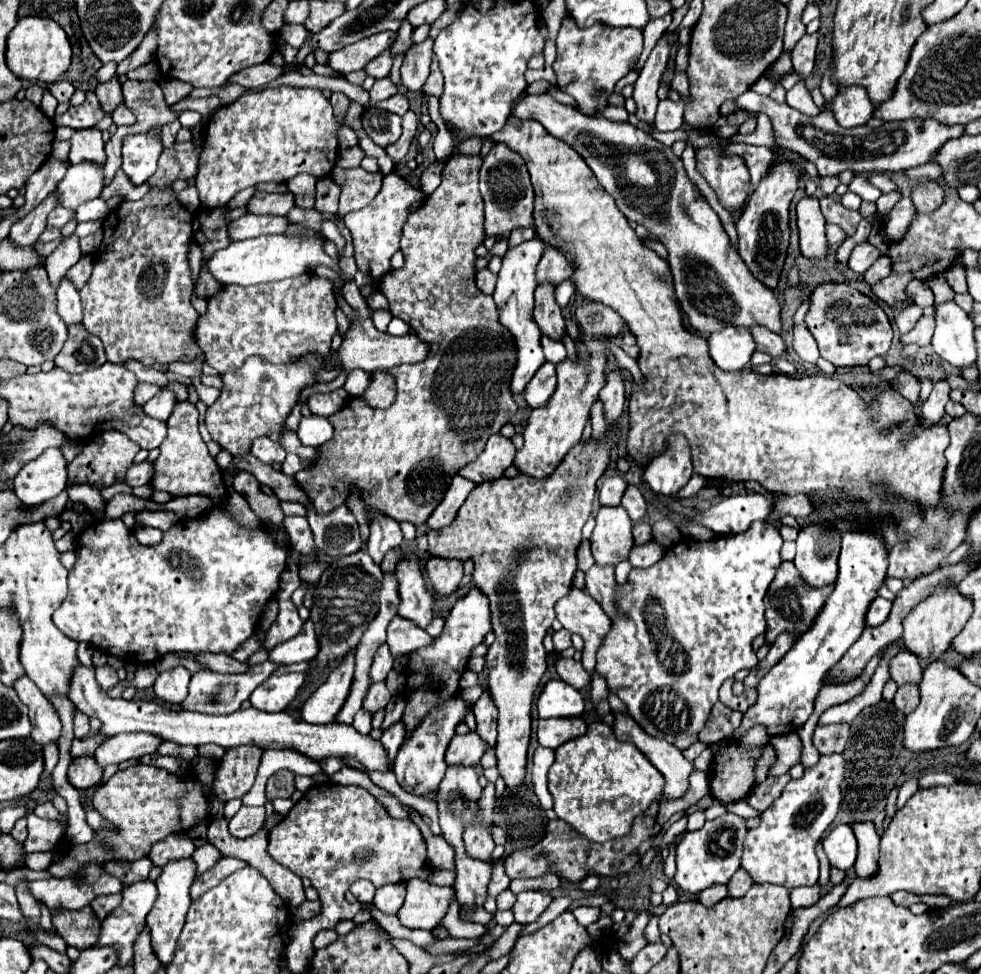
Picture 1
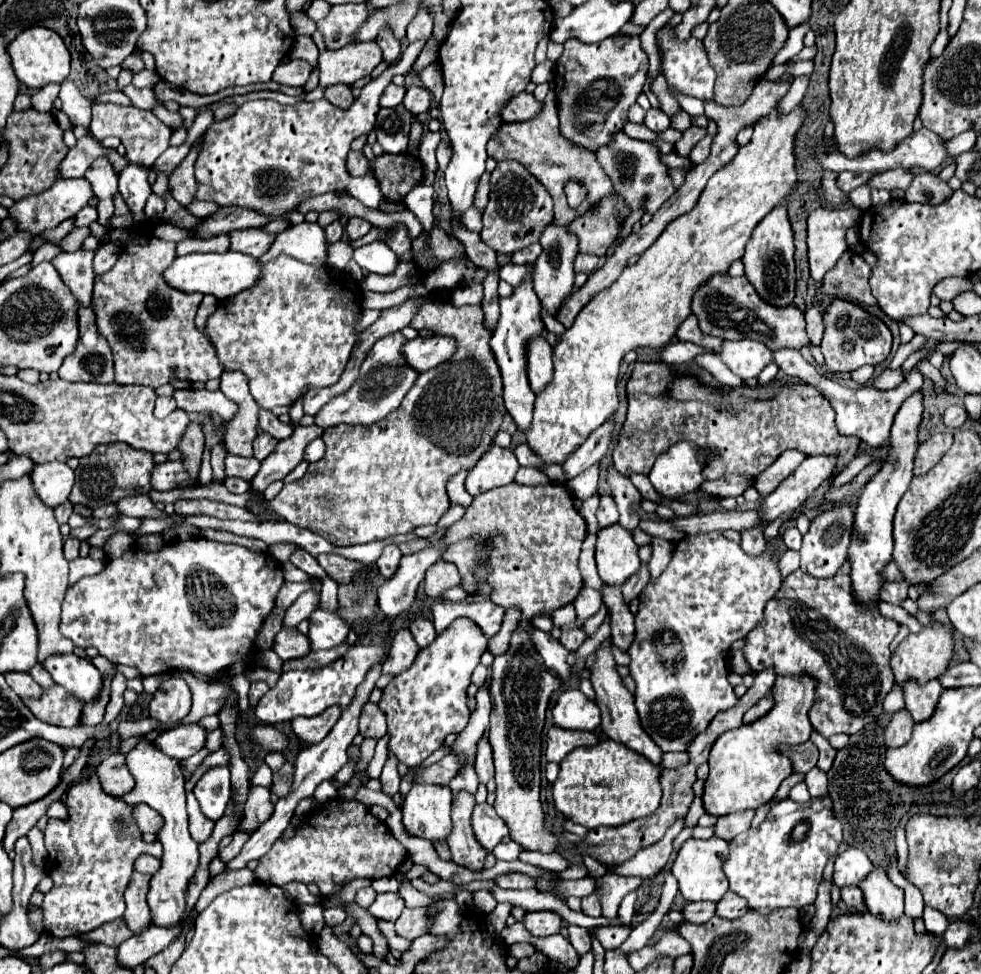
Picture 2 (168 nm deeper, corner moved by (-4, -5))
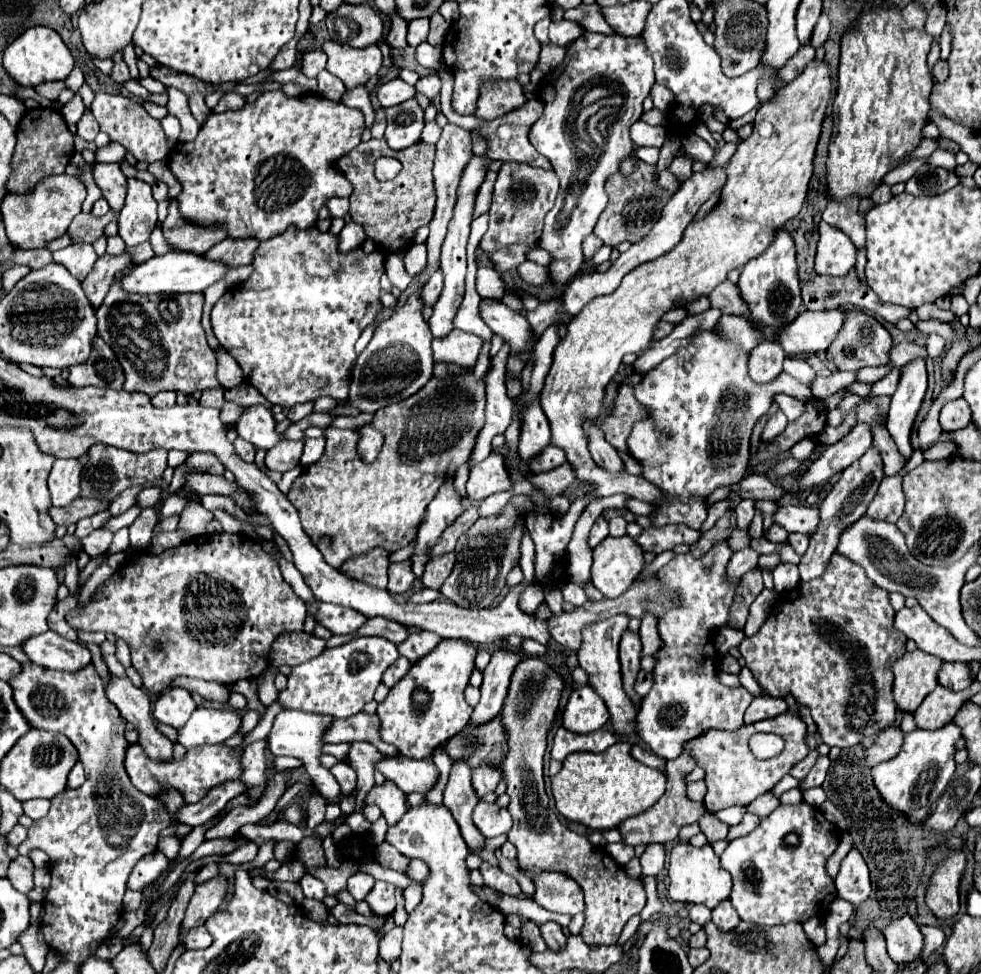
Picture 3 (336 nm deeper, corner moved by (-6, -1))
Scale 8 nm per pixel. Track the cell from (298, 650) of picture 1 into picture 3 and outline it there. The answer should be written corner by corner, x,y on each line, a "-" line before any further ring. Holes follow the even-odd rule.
315,602
315,604
319,606
319,614
317,614
319,624
331,630
333,634
353,634
367,622
367,618
357,610
337,604
325,604
325,602

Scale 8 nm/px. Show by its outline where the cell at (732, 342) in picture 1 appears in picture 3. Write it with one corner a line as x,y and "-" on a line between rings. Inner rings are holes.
761,342
751,350
749,376
755,382
773,382
783,372
783,348
777,342

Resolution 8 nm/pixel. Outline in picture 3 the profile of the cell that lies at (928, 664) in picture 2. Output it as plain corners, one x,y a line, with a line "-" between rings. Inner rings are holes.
919,650
905,654
893,664
893,696
899,710
915,712
921,706
923,698
937,686
937,672
941,664
943,660

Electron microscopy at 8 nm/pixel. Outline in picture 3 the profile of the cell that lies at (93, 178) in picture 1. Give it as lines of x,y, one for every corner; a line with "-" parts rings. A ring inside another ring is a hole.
69,174
43,178
43,182
37,182
35,190
29,190
27,194
7,194
1,204
7,238
15,248
21,250
45,248
51,240
67,232
71,220
81,212
83,200
85,200
83,182

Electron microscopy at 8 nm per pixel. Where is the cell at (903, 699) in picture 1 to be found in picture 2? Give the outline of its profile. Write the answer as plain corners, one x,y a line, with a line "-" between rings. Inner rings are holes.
907,708
895,712
891,722
885,728
885,746
895,748
895,746
903,746
905,742
909,742
913,726
915,726
915,722

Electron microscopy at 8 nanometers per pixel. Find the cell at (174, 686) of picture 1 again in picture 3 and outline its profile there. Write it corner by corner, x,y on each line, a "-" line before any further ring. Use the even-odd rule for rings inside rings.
167,688
153,706
153,718
179,730
181,726
185,726
193,710
195,702
185,688

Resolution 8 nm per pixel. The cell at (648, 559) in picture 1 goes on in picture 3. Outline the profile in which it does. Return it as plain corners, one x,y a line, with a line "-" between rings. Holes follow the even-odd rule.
621,614
621,616
615,616
615,618
607,618
603,622
595,622
591,626
585,626
583,628
583,644
577,650
577,656
579,656
579,666
589,674
589,684
605,700
605,704
609,708
609,714
611,714
611,720
613,720
615,732
633,740
637,736
635,706
623,690
621,672
619,672
619,654
617,654
619,640
621,640
621,634
625,632
627,624
629,624
629,616

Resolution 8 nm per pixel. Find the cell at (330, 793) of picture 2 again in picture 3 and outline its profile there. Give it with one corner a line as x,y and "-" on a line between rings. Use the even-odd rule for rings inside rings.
285,710
285,712
279,712
277,718
275,718
275,724
271,728
271,734
267,738
267,744
269,744
269,750
273,756
295,756
303,762
307,774
313,778
313,782
317,784
317,790
319,794
327,800
327,804
339,804
341,802
341,790
339,790
339,784
335,780
335,776
323,768
319,764
319,758
321,758
321,746
323,746
323,734
325,730
329,728
331,724
331,716
321,716
321,714
307,714
307,712
295,712
295,710

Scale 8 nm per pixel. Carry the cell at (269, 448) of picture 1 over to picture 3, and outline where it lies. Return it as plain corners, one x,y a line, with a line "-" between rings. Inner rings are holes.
263,404
247,406
235,422
235,430
243,440
251,442
255,448
269,450
281,440
281,436
275,432
275,420

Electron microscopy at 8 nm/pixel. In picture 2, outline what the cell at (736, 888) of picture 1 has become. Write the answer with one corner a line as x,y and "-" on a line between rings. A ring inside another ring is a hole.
731,890
717,902
717,916
723,918
739,918
749,910
749,906
745,906
745,900
739,894
733,894

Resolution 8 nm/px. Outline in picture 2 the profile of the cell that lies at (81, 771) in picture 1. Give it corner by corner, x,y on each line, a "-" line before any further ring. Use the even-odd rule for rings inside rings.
107,756
95,768
95,774
101,782
101,788
113,796
123,796
129,790
133,790
133,786
135,786
135,780
133,780
131,772
127,770
125,758
121,758
121,756

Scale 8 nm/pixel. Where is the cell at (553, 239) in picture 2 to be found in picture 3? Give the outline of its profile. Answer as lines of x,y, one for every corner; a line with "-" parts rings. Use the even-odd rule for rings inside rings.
583,32
583,38
577,38
569,48
563,64
547,74
549,88
539,88
539,98
543,102
543,116
531,126
529,140
531,144
549,158
553,172
561,180
561,192
557,196
555,208
545,218
545,230
539,240
539,246
545,248
555,262
551,264
553,284
563,286
567,284
579,270
583,258
581,242
589,236
595,228
595,222
603,208
607,206
607,192
605,180
613,172
619,170
619,164
627,154
633,152
633,142
629,138
629,128
637,122
643,114
643,100
649,96
649,90
655,82
651,54
643,46
643,38
623,38
617,34
593,34

